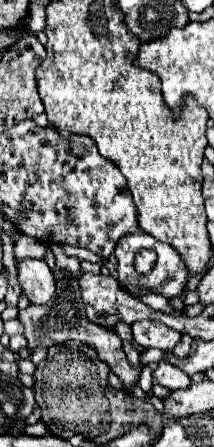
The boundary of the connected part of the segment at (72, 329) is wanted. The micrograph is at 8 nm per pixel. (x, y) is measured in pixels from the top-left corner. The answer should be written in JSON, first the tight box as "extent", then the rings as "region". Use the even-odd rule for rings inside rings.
{"extent":[19,244,141,394],"region":[[[51,244],[51,250],[55,254],[55,268],[53,268],[53,276],[55,276],[55,296],[53,300],[49,300],[47,304],[29,304],[25,310],[19,310],[19,322],[23,324],[25,332],[23,336],[27,338],[27,348],[29,350],[37,350],[37,348],[49,348],[61,342],[69,342],[69,340],[77,340],[89,348],[95,350],[97,358],[101,362],[105,362],[109,366],[109,370],[113,374],[117,374],[123,382],[123,390],[127,394],[131,394],[131,388],[139,382],[141,376],[141,366],[131,366],[123,346],[121,346],[121,338],[107,328],[101,328],[99,324],[91,322],[85,314],[85,304],[81,298],[81,288],[79,288],[79,278],[81,278],[81,266],[77,258],[69,258],[63,252],[61,244]]]}

